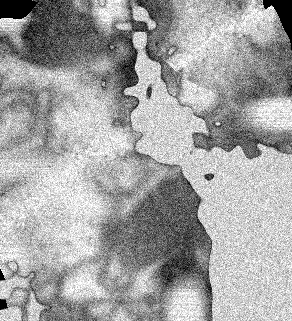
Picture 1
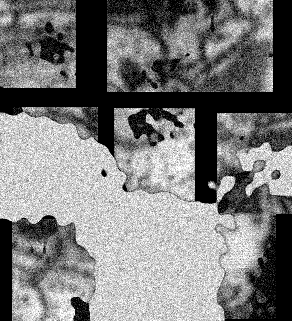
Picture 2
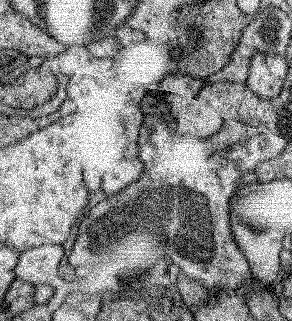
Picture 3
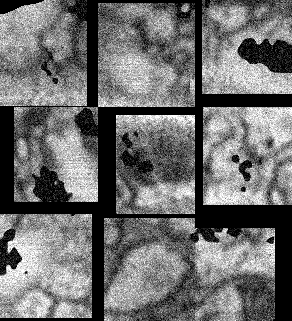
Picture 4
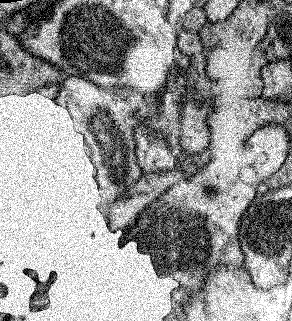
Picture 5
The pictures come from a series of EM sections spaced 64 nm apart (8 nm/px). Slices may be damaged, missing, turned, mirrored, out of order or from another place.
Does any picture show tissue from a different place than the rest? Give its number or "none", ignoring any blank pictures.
none

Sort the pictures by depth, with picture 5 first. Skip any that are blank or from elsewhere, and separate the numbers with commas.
5, 2, 3, 1, 4

